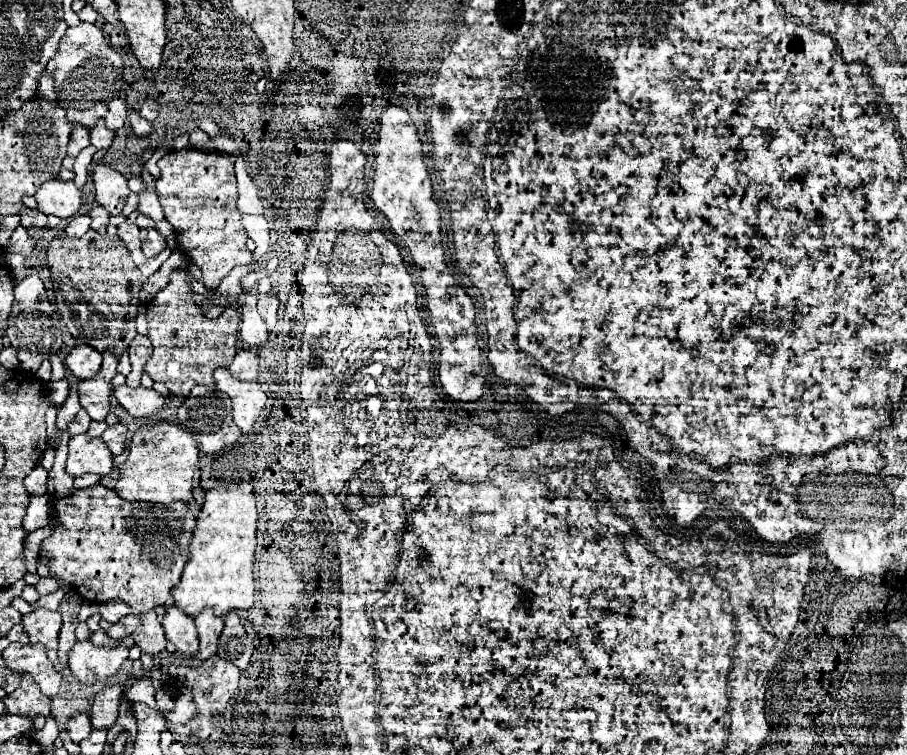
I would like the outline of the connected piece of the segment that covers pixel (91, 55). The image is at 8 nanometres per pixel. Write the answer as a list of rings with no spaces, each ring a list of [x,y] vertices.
[[[82,22],[76,28],[68,28],[58,54],[46,66],[46,72],[54,78],[54,88],[58,96],[58,104],[66,110],[66,116],[72,124],[80,124],[84,128],[92,128],[96,120],[108,114],[108,102],[122,90],[122,60],[110,48],[102,30],[94,24]]]

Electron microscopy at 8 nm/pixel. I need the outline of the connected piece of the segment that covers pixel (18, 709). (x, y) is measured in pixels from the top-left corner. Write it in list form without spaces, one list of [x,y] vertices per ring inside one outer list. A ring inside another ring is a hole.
[[[30,674],[22,676],[20,688],[8,694],[4,704],[10,714],[24,714],[30,718],[34,718],[36,714],[42,714],[42,716],[50,714],[50,698],[40,692],[40,688],[36,686]]]

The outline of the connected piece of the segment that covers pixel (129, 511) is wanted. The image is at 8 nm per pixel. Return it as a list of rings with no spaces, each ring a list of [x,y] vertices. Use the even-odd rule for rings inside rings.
[[[74,490],[70,496],[56,498],[54,512],[56,526],[40,544],[40,552],[48,556],[50,576],[72,584],[88,602],[122,600],[136,616],[168,602],[170,590],[180,582],[182,570],[190,560],[190,540],[196,526],[196,516],[184,502],[132,504],[120,500],[114,490]]]

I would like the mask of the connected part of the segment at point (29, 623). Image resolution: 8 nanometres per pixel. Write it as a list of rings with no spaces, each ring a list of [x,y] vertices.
[[[38,608],[22,616],[22,626],[30,636],[30,644],[44,644],[48,648],[48,658],[54,662],[58,652],[58,632],[62,628],[60,612]]]

